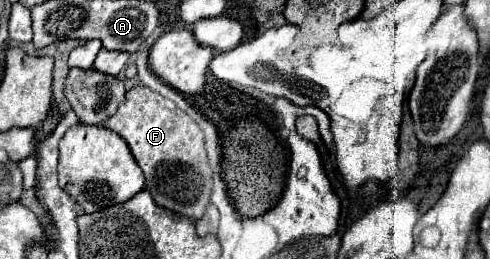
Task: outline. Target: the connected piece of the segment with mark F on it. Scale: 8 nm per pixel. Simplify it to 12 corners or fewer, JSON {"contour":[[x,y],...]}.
{"contour":[[137,84],[105,122],[157,206],[191,220],[213,190],[205,136]]}

